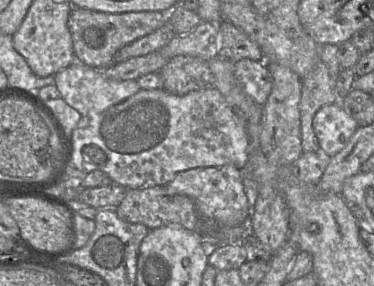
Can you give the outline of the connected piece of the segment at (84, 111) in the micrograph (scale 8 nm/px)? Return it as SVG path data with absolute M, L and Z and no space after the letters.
M78 61L55 74L55 85L62 99L82 116L101 113L140 90L136 79L121 81L109 79L104 75L103 69L95 69Z

